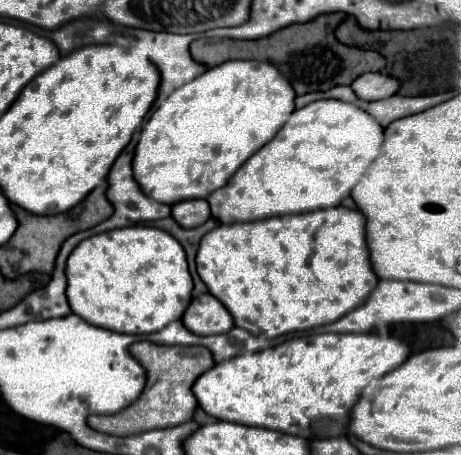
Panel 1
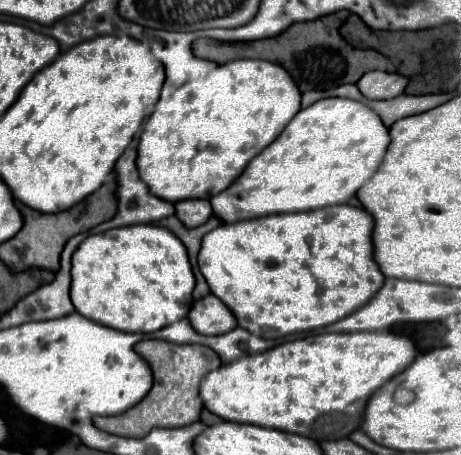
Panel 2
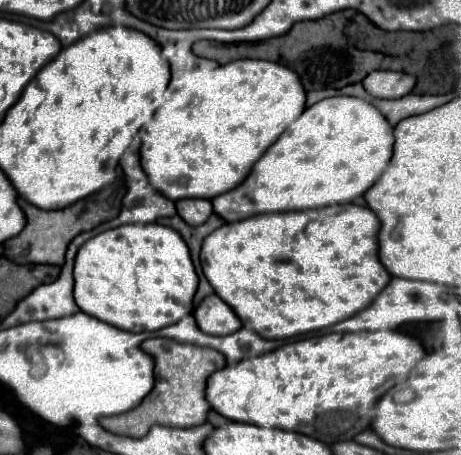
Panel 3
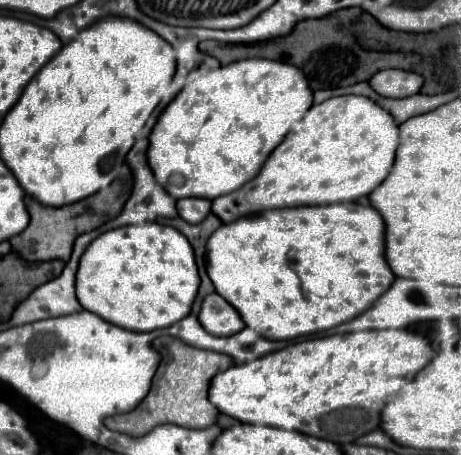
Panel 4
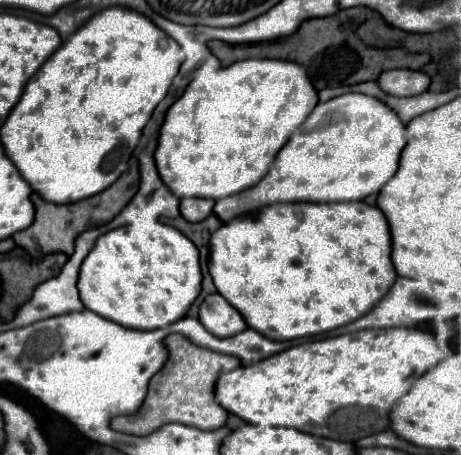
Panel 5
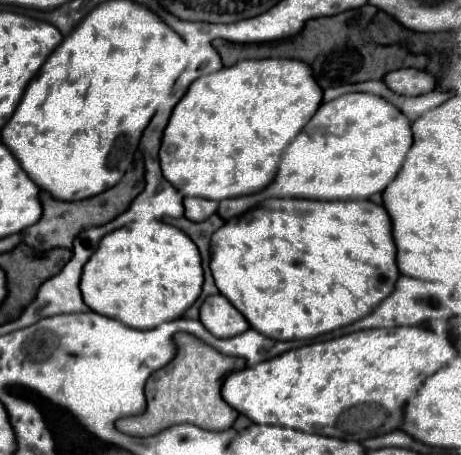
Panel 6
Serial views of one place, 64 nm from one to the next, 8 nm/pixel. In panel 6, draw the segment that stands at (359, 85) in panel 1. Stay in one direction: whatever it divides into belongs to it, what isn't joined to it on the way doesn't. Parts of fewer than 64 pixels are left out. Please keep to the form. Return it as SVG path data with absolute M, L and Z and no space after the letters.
M402 68L394 70L384 78L386 86L394 90L396 94L404 96L418 96L418 94L428 94L436 88L438 80L426 70L416 70L416 68Z

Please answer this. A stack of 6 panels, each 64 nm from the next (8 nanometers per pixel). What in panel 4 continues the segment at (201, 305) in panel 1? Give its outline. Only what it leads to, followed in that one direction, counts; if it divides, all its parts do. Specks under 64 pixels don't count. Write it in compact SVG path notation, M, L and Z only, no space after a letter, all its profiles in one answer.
M208 294L204 298L198 320L214 336L232 336L244 328L240 314L220 294Z

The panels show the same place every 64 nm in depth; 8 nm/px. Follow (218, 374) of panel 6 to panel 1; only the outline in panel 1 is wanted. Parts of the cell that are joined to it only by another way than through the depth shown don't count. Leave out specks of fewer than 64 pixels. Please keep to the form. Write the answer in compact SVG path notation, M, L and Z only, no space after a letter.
M148 340L132 344L130 352L144 366L148 374L148 384L144 392L134 404L130 404L118 414L90 416L88 426L112 436L132 436L132 434L142 434L154 428L168 428L168 426L190 422L198 406L192 386L200 374L204 374L216 364L212 358L212 352L206 346L164 346L164 344L154 344Z

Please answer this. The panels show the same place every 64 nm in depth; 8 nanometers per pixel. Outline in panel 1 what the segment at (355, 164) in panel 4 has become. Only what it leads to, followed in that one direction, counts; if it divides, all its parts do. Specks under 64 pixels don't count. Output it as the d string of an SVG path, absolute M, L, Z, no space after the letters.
M316 100L300 110L294 110L288 122L280 128L280 132L264 148L260 148L260 152L250 156L224 188L208 196L212 216L220 224L234 224L338 206L346 196L350 196L354 186L364 178L370 164L380 156L382 142L384 128L376 122L372 114L350 102Z

